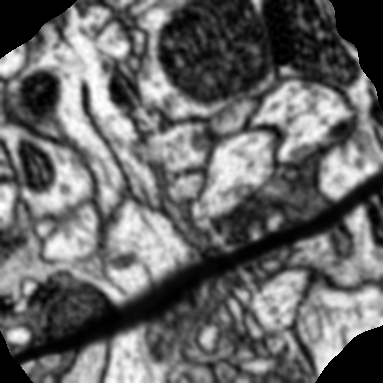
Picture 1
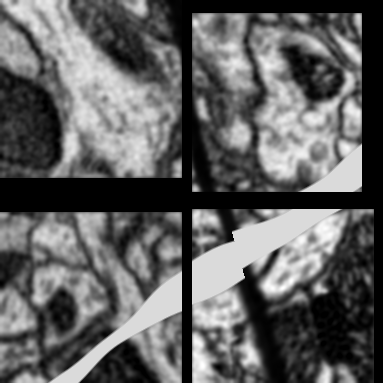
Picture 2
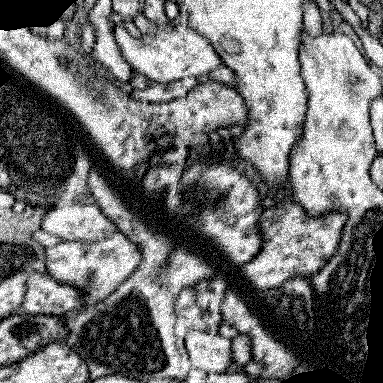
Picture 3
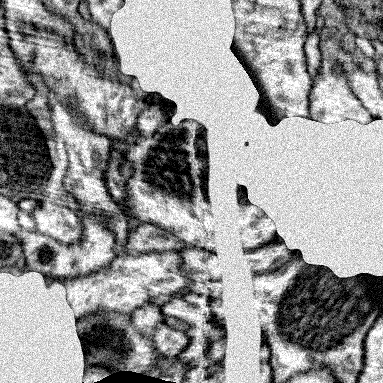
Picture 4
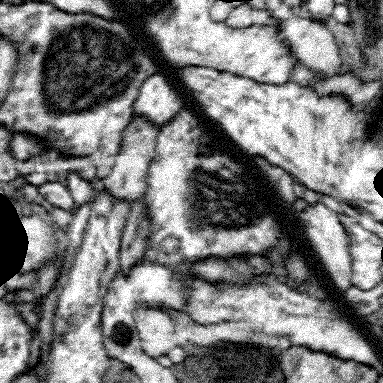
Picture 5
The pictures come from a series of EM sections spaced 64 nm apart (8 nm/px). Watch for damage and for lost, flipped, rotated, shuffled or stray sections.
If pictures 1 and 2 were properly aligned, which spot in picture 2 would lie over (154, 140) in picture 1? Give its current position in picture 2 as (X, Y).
(220, 320)

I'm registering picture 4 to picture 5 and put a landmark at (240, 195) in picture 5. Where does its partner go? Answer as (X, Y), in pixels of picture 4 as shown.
(164, 161)

